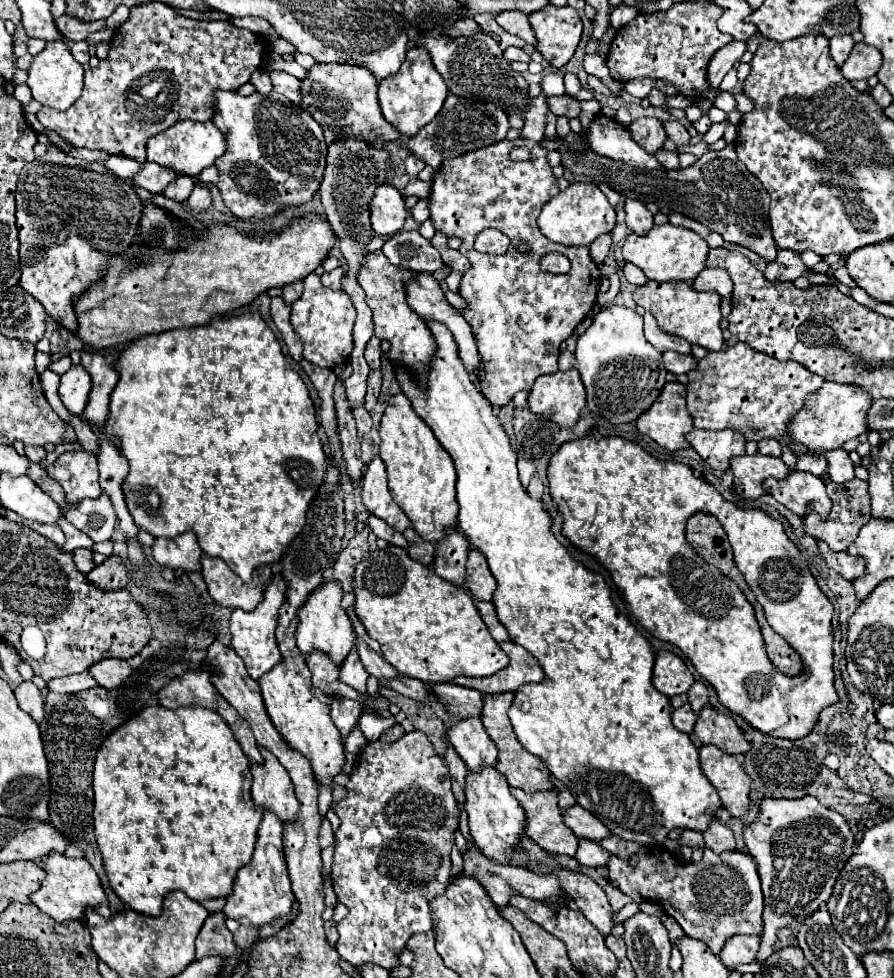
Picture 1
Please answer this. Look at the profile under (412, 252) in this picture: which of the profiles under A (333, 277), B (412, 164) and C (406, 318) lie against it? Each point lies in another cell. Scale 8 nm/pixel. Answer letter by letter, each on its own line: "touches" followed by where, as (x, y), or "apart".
A: apart
B: apart
C: touches (394, 263)

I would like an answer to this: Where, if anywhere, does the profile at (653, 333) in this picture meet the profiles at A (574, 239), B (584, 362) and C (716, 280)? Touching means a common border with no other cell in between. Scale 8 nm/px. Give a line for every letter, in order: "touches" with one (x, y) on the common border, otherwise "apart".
A: apart
B: touches (647, 338)
C: apart

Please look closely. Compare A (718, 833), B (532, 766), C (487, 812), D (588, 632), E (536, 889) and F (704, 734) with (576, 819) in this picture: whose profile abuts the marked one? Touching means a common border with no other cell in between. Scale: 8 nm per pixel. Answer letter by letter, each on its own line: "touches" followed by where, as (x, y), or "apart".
A: apart
B: apart
C: apart
D: touches (595, 816)
E: apart
F: apart

